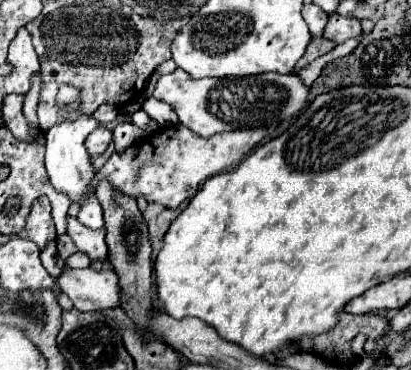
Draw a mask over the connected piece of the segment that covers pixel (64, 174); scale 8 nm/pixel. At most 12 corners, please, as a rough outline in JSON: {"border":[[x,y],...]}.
{"border":[[79,115],[45,133],[54,188],[81,205],[78,221],[103,229],[85,139],[99,123]]}

